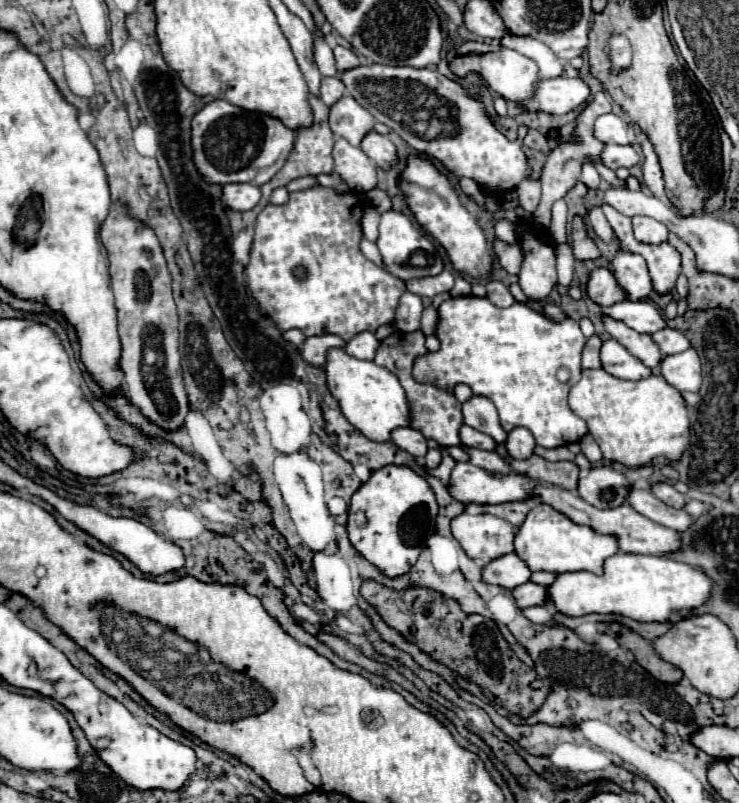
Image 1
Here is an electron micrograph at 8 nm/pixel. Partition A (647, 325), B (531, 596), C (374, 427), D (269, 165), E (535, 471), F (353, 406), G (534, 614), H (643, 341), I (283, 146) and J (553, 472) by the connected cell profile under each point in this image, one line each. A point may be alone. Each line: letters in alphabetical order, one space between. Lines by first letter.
A
B
C F
D I
E J
G
H

